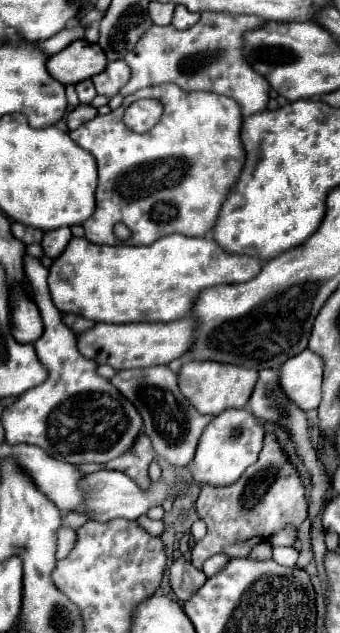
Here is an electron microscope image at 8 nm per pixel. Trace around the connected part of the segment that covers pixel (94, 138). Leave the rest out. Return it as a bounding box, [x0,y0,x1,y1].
[68,83,246,245]

